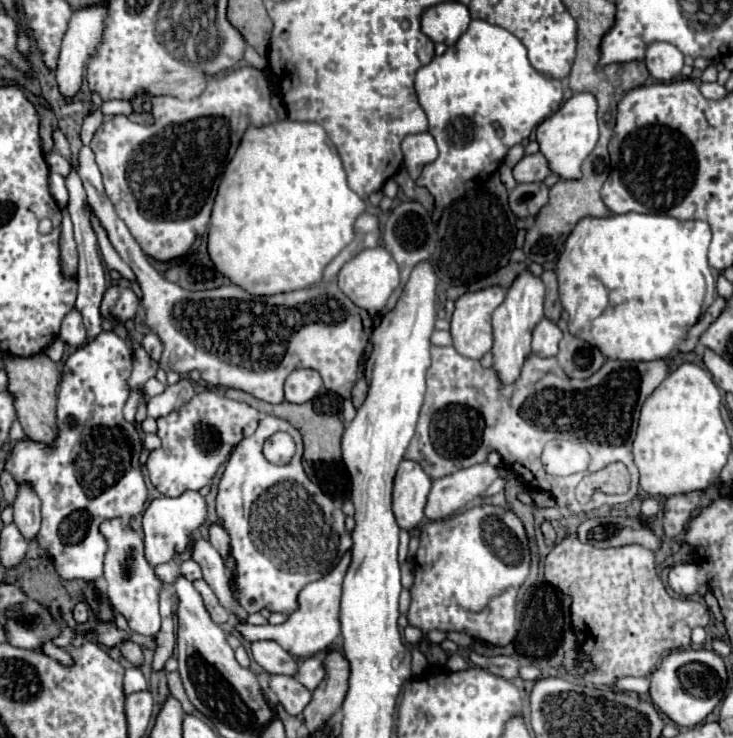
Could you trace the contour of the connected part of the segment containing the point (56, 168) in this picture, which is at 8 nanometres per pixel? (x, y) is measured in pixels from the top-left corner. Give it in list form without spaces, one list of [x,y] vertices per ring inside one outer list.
[[[55,150],[47,152],[47,154],[45,154],[45,160],[47,160],[47,164],[49,164],[49,170],[53,170],[53,172],[57,172],[57,174],[61,174],[61,176],[67,176],[67,172],[69,172],[69,162],[67,162],[59,152],[55,152]]]

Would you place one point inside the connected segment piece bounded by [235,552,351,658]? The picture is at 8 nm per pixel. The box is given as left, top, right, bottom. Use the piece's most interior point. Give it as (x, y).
(314, 626)

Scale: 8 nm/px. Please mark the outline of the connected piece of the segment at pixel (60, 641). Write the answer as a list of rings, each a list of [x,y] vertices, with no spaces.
[[[65,626],[65,628],[59,632],[59,636],[55,638],[55,644],[57,644],[57,646],[67,646],[67,644],[71,644],[77,636],[79,636],[79,634],[77,634],[73,628]]]

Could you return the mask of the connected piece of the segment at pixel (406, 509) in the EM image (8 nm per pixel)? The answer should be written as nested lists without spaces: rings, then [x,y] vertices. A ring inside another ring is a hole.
[[[403,460],[399,464],[395,486],[393,486],[393,512],[397,524],[405,530],[423,522],[427,496],[433,480],[415,460]]]

